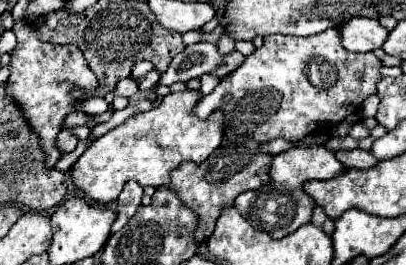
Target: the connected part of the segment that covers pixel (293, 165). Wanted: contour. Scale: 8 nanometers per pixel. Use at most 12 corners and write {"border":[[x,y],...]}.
{"border":[[325,146],[271,160],[271,182],[235,204],[253,228],[283,238],[309,224],[309,180],[345,172]]}

